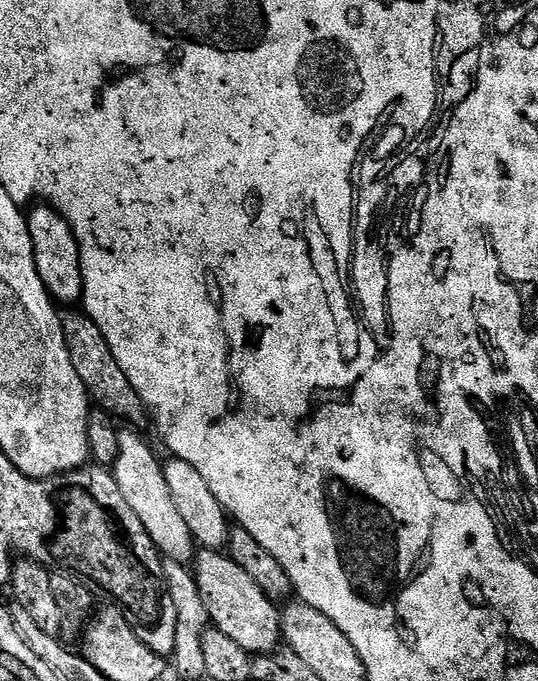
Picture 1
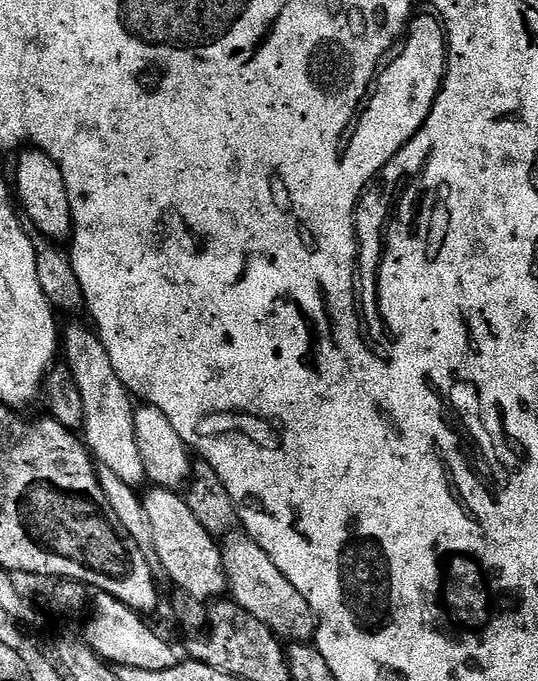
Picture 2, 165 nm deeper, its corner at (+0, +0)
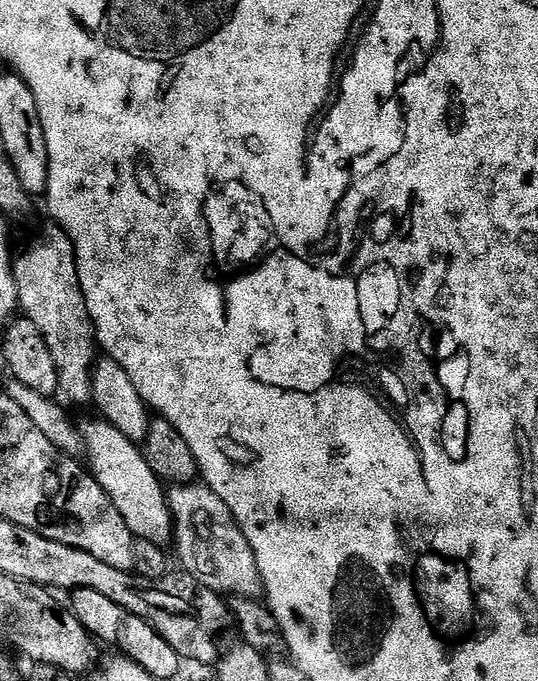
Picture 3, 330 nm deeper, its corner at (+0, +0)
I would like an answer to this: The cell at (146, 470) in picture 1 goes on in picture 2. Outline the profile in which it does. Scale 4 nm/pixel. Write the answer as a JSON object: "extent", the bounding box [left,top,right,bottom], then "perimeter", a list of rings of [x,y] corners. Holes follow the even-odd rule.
{"extent":[62,324,145,486],"perimeter":[[[72,324],[62,332],[62,360],[74,378],[78,394],[82,396],[82,440],[95,463],[102,464],[100,466],[112,471],[126,484],[139,486],[145,483],[142,454],[138,454],[138,442],[134,438],[134,400],[118,374],[114,374],[106,346],[102,346],[99,336],[91,327]]]}

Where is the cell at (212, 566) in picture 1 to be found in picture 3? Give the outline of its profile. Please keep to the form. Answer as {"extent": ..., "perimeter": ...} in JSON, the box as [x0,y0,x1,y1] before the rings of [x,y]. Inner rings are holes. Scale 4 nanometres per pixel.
{"extent":[78,418,173,546],"perimeter":[[[93,418],[93,420],[86,421],[81,427],[79,426],[78,436],[82,441],[82,448],[84,444],[84,456],[88,459],[87,471],[108,495],[108,501],[118,510],[122,522],[126,522],[133,537],[136,540],[148,540],[159,546],[166,545],[167,540],[169,543],[173,539],[172,515],[168,513],[166,492],[162,487],[162,482],[150,470],[148,463],[144,461],[143,451],[138,447],[137,441],[126,438],[126,434],[122,434],[122,430],[114,430],[114,426],[110,426],[105,420],[99,418]]]}

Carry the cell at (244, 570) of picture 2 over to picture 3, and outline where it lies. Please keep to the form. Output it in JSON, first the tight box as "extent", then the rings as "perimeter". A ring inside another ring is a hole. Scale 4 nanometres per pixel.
{"extent":[166,483,261,598],"perimeter":[[[203,483],[177,484],[166,492],[168,513],[172,515],[172,534],[179,567],[198,583],[232,598],[252,598],[261,591],[256,556],[236,527],[226,502]]]}

